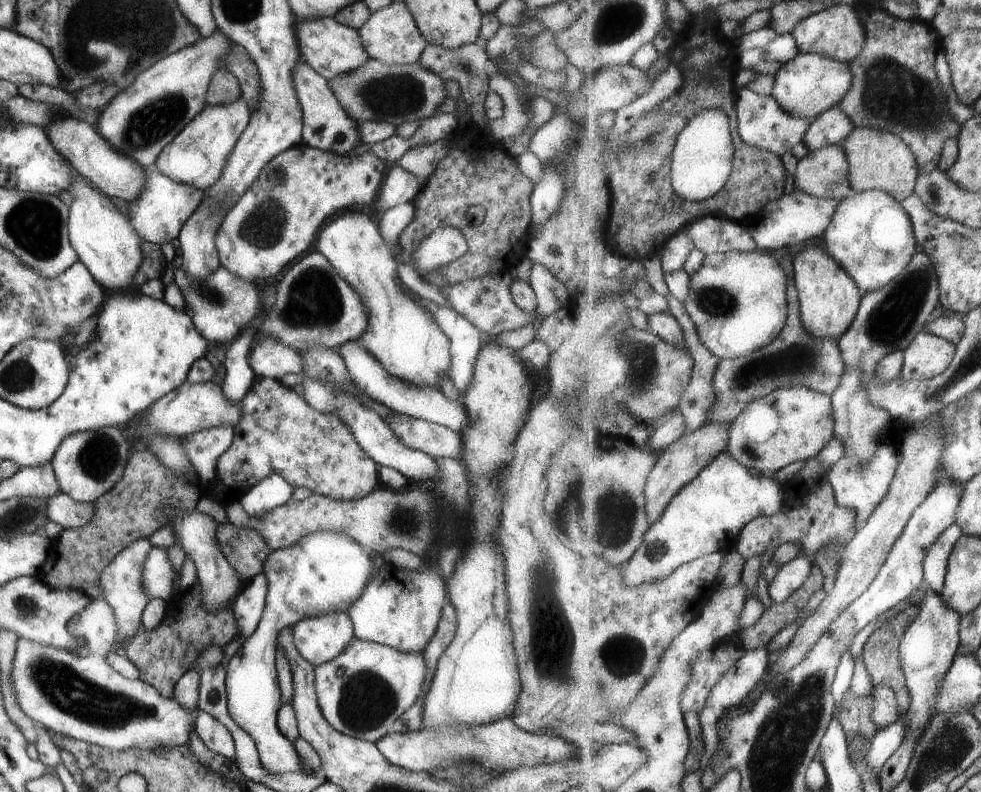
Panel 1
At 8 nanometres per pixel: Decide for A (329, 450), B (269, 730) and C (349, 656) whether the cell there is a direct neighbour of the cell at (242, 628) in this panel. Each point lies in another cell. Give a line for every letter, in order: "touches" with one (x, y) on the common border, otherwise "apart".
A: apart
B: touches (262, 607)
C: apart

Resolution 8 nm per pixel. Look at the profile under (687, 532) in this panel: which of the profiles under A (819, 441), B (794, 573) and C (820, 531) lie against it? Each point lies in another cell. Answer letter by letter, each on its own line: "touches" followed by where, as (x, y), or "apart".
A: touches (738, 460)
B: apart
C: touches (762, 515)

